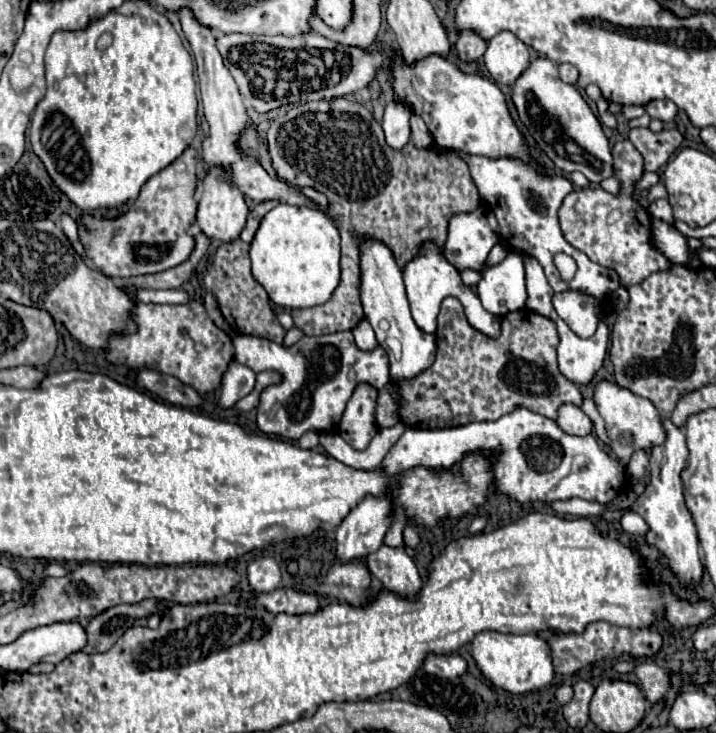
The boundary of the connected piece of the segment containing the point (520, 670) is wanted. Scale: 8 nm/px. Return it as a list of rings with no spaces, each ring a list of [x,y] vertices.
[[[481,631],[471,641],[471,655],[481,673],[497,687],[509,693],[527,693],[551,683],[555,671],[551,661],[551,647],[539,635],[503,635],[497,631]]]

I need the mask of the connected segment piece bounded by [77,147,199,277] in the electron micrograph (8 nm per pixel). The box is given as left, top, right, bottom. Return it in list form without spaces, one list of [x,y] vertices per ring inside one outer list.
[[[187,147],[181,157],[143,185],[139,197],[123,215],[115,219],[97,219],[89,213],[81,213],[77,219],[79,241],[89,263],[109,277],[131,277],[165,271],[189,259],[195,247],[195,239],[189,235],[197,211],[195,189],[199,179],[195,165],[197,153]]]

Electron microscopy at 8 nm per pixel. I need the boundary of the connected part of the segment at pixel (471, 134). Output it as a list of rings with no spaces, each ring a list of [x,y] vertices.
[[[431,55],[413,63],[395,63],[391,69],[391,87],[393,95],[409,103],[411,111],[425,121],[437,145],[471,155],[487,155],[493,159],[519,157],[527,163],[535,163],[509,115],[501,89],[489,79],[463,73],[457,63],[443,55]]]

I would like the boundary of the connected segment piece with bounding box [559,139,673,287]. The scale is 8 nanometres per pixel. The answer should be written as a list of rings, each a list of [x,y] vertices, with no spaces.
[[[629,139],[617,141],[613,145],[613,165],[615,179],[619,179],[619,193],[611,195],[601,187],[587,187],[571,191],[561,209],[559,221],[565,239],[579,251],[583,251],[591,261],[615,269],[621,277],[623,287],[641,283],[645,277],[657,271],[671,269],[671,261],[653,245],[651,241],[651,215],[637,199],[633,199],[633,185],[643,175],[643,157],[633,147]]]

